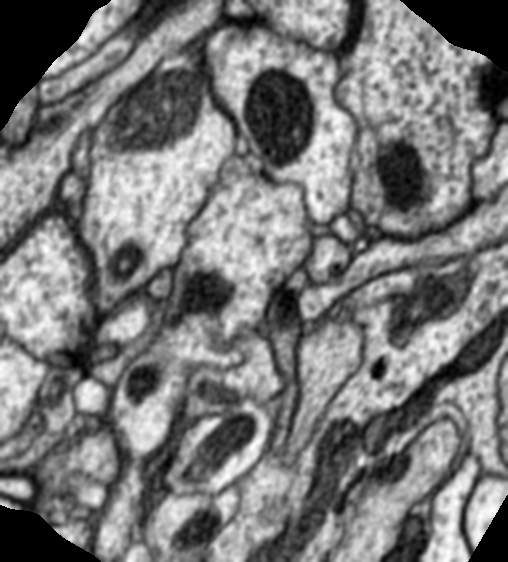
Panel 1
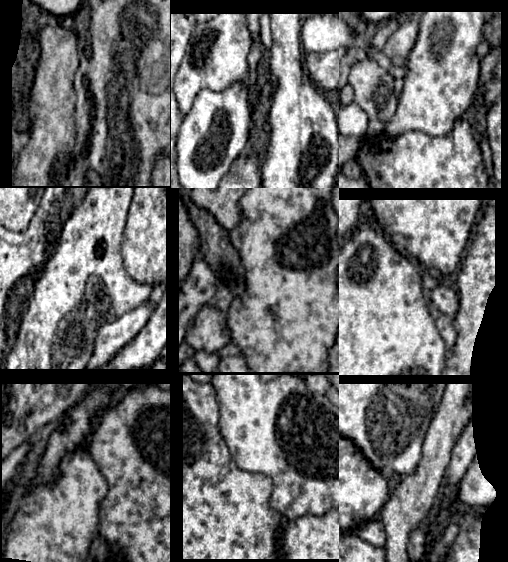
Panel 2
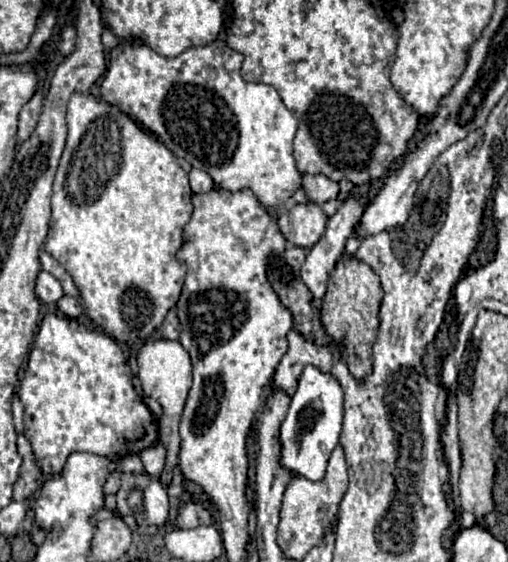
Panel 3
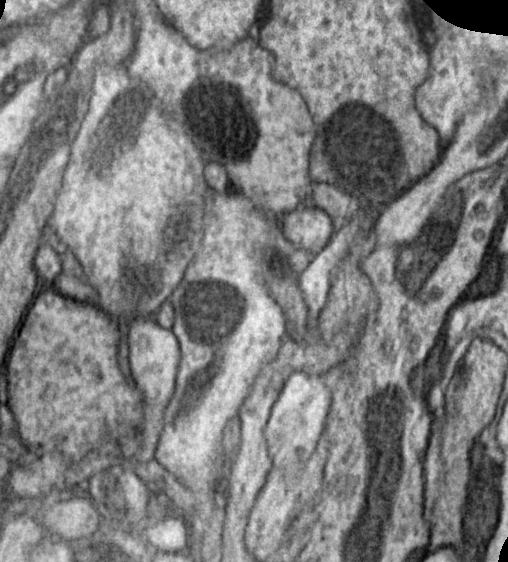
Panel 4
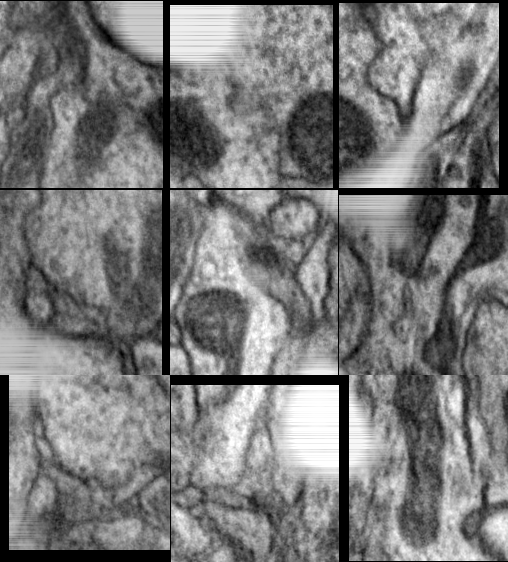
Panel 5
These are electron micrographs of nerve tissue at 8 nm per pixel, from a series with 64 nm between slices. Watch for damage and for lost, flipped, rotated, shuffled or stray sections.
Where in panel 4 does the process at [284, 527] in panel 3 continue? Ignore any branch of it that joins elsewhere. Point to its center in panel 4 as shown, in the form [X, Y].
[281, 502]

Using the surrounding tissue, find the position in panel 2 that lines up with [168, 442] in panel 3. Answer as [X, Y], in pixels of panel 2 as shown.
[341, 137]

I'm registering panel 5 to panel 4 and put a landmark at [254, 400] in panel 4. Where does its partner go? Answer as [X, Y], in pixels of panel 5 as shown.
[277, 408]

